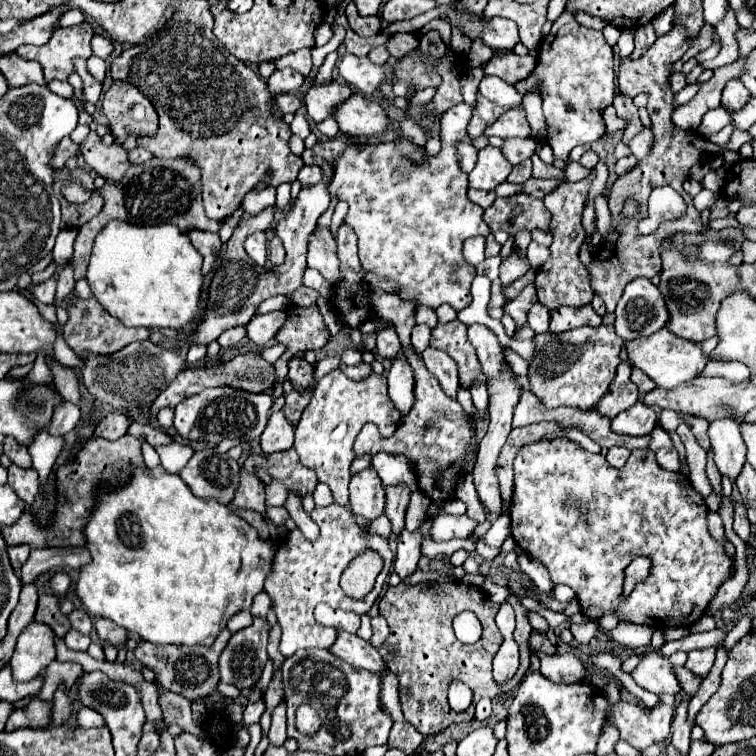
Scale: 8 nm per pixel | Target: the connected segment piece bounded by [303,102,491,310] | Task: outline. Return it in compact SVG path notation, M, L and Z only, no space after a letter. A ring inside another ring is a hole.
M461 102L457 106L453 106L451 110L447 110L443 116L441 116L441 152L439 156L431 158L425 154L423 148L417 148L413 146L409 140L403 140L403 138L397 138L393 142L379 142L379 144L365 144L365 146L357 146L357 144L351 144L345 136L337 136L333 140L327 140L327 142L317 142L313 148L305 150L303 152L303 162L305 164L325 164L325 160L337 160L337 176L333 176L333 188L329 188L331 196L337 196L339 200L345 200L349 204L349 212L345 216L345 224L349 224L355 234L359 236L359 258L361 258L361 264L365 268L365 272L375 272L377 276L383 276L383 278L389 278L393 282L397 282L401 286L399 290L399 296L403 300L417 300L417 306L429 306L429 308L439 308L441 304L451 304L455 310L463 310L471 304L471 280L475 278L475 268L471 264L467 264L461 256L461 246L465 242L465 238L471 238L471 236L489 236L489 226L483 222L483 210L473 204L469 198L467 198L467 174L461 172L459 168L459 160L457 160L457 142L461 142L467 134L467 124L473 116L473 104L467 104L467 102ZM407 152L415 152L415 160L411 160L407 156Z

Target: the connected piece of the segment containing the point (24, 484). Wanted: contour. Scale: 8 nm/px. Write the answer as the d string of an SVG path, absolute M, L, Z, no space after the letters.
M15 464L9 466L9 486L13 488L13 492L25 502L25 504L33 504L37 492L39 492L39 476L37 470L33 468L17 468Z

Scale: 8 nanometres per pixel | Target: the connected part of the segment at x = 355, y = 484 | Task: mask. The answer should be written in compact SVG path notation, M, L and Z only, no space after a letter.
M373 468L361 470L351 476L349 482L349 504L353 514L375 520L385 508L385 488Z

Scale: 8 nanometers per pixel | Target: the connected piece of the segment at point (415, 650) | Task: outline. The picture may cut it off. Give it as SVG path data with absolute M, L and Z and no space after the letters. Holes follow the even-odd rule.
M431 580L431 582L419 582L419 584L413 584L413 586L411 586L411 584L403 584L403 582L401 582L401 584L397 584L397 586L389 586L389 588L387 588L387 592L385 592L385 596L383 596L383 598L381 598L381 602L379 602L379 612L381 612L383 616L385 616L385 620L387 620L387 624L389 624L389 630L391 630L391 632L389 632L389 638L387 638L387 640L385 640L385 642L383 642L381 646L379 646L379 648L381 648L379 652L381 652L381 656L385 656L385 664L389 664L389 670L391 670L391 672L393 672L393 674L395 674L395 676L399 678L399 694L401 694L401 704L403 704L403 714L405 714L405 720L407 720L407 722L411 722L411 724L413 724L413 726L415 726L415 728L417 728L417 730L419 730L419 732L421 732L423 736L433 736L433 734L437 734L437 732L441 732L441 730L445 730L445 728L449 728L451 724L459 724L459 722L469 722L469 720L473 720L473 710L471 710L471 708L473 708L473 706L475 706L475 704L477 704L477 702L479 702L481 698L497 698L497 696L499 696L499 694L503 694L503 692L511 692L511 690L515 690L515 688L517 688L517 684L519 684L519 682L523 680L523 676L525 676L525 672L527 672L530 666L531 652L529 649L529 636L531 636L531 624L529 624L529 618L527 618L527 608L523 608L523 606L521 606L521 602L519 602L519 600L517 600L515 596L507 596L507 602L509 602L509 604L511 604L511 606L515 608L515 616L517 616L517 628L515 628L515 642L519 644L520 664L517 672L515 672L515 676L513 676L513 678L511 678L511 680L509 680L507 684L503 684L503 686L501 686L501 684L497 684L497 682L493 680L493 674L491 674L491 662L493 662L493 658L495 658L495 654L497 654L497 650L499 650L499 646L501 646L501 642L503 642L503 636L499 634L499 628L497 628L497 624L495 624L495 614L497 614L497 610L499 610L499 604L493 604L491 600L487 600L487 596L485 596L485 592L483 592L483 590L479 590L479 588L475 588L475 586L469 586L469 584L463 584L463 582L453 582L453 584L439 584L439 582L435 582L435 580ZM463 610L473 610L473 612L477 614L477 618L481 620L481 624L483 624L483 636L481 636L481 640L479 640L479 642L475 642L473 646L467 646L467 644L461 644L461 642L459 642L459 640L455 638L455 634L453 634L453 628L451 628L451 622L453 622L453 618L455 618L455 616L457 616L459 612L463 612ZM451 680L461 680L461 682L465 682L465 684L467 684L467 686L469 686L469 688L473 690L473 704L471 704L471 708L469 708L467 712L463 712L463 714L457 714L457 712L453 712L453 710L449 708L449 704L447 704L447 686L449 686L449 682L451 682Z

